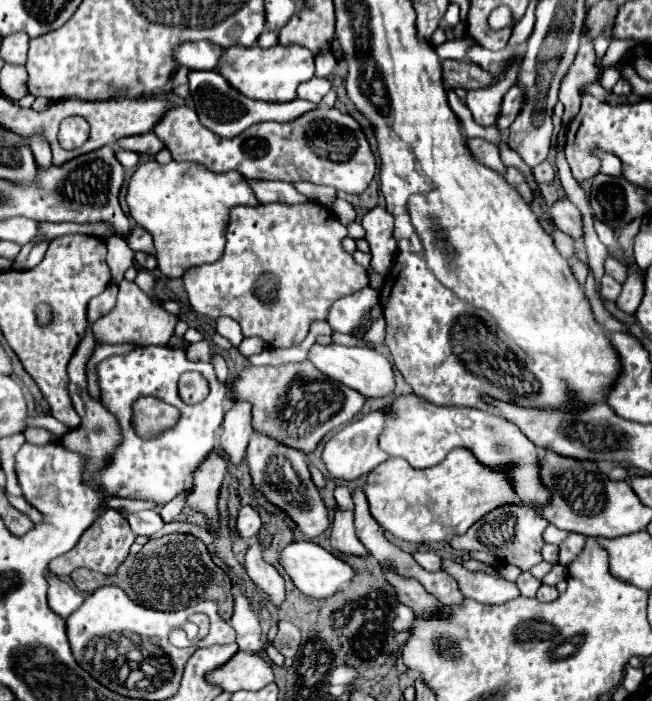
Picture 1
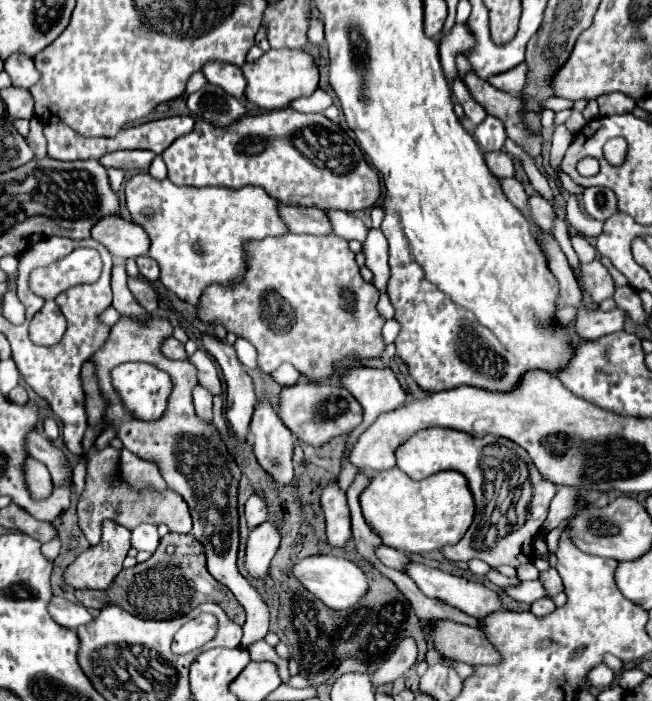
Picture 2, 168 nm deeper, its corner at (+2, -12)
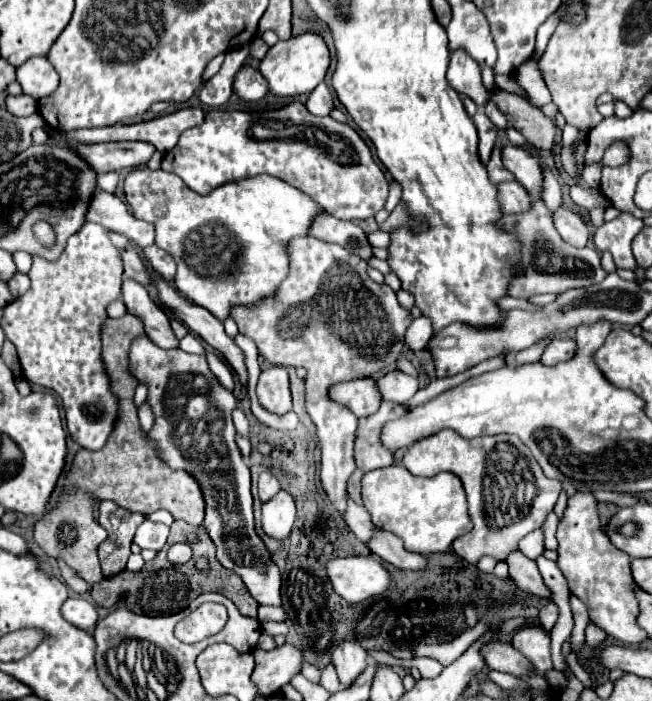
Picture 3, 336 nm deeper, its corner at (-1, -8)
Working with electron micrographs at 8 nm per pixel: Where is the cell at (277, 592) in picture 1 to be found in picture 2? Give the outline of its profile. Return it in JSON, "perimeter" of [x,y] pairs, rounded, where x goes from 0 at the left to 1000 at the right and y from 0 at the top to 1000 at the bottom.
{"perimeter":[[[408,742],[383,756],[377,779],[377,810],[387,825],[408,825],[414,799],[429,779],[429,759],[420,745]]]}

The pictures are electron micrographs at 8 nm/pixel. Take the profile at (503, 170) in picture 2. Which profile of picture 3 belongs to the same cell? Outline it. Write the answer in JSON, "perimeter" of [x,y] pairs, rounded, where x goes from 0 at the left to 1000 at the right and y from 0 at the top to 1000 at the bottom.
{"perimeter":[[[787,205],[771,211],[768,225],[771,225],[775,240],[793,254],[796,262],[802,262],[808,268],[808,274],[817,280],[817,285],[827,285],[830,260],[833,260],[827,228],[817,220],[811,220],[805,211],[787,208]]]}

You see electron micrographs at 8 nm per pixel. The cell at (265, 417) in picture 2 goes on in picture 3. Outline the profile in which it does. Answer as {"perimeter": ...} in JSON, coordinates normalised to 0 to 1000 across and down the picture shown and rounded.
{"perimeter":[[[416,522],[400,531],[394,548],[397,576],[425,593],[434,593],[446,585],[446,559],[443,559],[443,536],[431,522]]]}

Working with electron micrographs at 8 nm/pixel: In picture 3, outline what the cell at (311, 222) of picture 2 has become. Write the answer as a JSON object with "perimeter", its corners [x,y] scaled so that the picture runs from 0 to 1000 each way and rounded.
{"perimeter":[[[498,302],[486,314],[480,314],[474,334],[498,345],[523,348],[526,354],[554,365],[557,371],[569,365],[569,348],[563,345],[560,331],[548,320],[532,317],[532,314],[517,314]]]}

